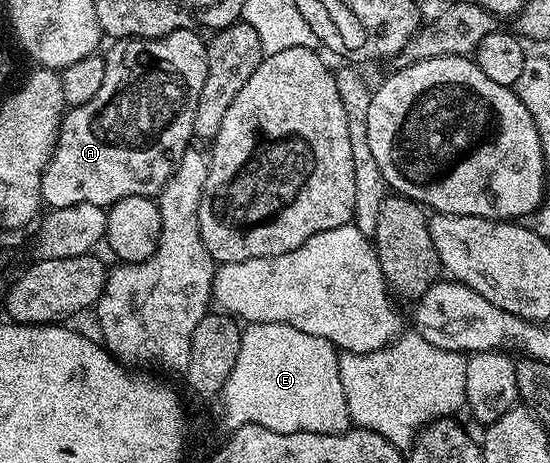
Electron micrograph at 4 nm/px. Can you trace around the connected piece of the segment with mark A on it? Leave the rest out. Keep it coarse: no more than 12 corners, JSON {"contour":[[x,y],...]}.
{"contour":[[119,38],[59,127],[48,209],[158,197],[207,40]]}

